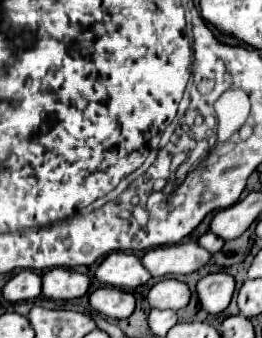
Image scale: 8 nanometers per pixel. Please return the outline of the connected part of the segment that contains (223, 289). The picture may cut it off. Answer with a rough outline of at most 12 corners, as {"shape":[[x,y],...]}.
{"shape":[[212,273],[200,279],[198,297],[208,313],[230,305],[236,281]]}

